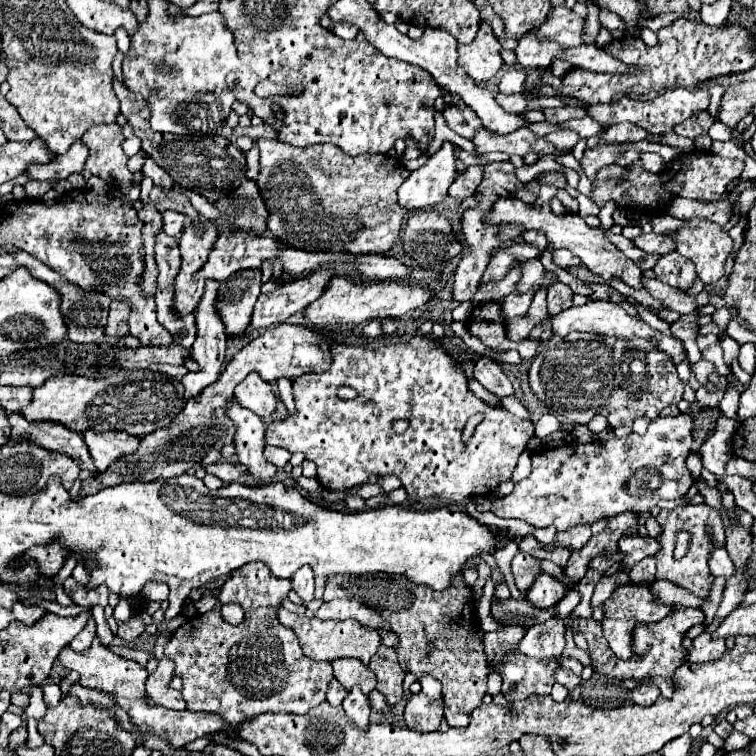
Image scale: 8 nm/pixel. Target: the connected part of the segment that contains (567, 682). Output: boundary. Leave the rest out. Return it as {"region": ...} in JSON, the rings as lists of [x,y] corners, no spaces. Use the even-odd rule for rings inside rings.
{"region":[[[558,666],[558,668],[554,670],[554,678],[556,678],[558,684],[562,684],[562,686],[568,688],[568,690],[572,690],[574,686],[578,686],[578,682],[580,682],[580,678],[578,678],[572,670],[566,670],[566,668],[562,668],[562,666]]]}

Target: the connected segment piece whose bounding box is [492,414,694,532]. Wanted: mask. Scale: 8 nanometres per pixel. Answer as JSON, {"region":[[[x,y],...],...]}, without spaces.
{"region":[[[678,414],[678,416],[672,416],[672,418],[656,418],[650,422],[648,426],[648,432],[644,436],[640,434],[628,434],[624,438],[612,438],[612,440],[606,440],[606,442],[590,442],[590,444],[564,444],[558,448],[546,448],[546,450],[540,450],[540,452],[534,452],[532,454],[532,472],[526,480],[518,482],[514,486],[514,492],[506,498],[496,498],[492,502],[492,512],[496,516],[502,516],[502,518],[520,518],[528,524],[532,524],[534,528],[546,528],[546,526],[554,526],[558,532],[566,532],[574,526],[580,526],[580,524],[592,524],[600,518],[610,518],[610,516],[616,516],[616,514],[622,514],[622,512],[636,512],[636,514],[644,514],[644,512],[650,512],[660,500],[680,500],[688,488],[692,486],[692,476],[690,476],[690,470],[686,466],[686,458],[688,454],[692,452],[692,432],[694,432],[694,418],[690,414]]]}

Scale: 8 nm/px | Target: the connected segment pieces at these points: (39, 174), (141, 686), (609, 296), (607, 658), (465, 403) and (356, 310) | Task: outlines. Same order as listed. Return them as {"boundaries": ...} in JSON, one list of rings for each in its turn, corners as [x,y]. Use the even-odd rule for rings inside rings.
{"boundaries":[[[[74,142],[68,152],[50,160],[50,164],[30,164],[26,168],[26,176],[30,180],[62,180],[68,178],[72,172],[82,172],[84,160],[88,156],[88,148],[82,142]]],[[[94,640],[92,646],[84,654],[78,654],[66,646],[60,652],[60,662],[66,668],[76,670],[80,674],[80,684],[86,684],[90,688],[98,688],[104,692],[114,692],[118,706],[122,706],[130,714],[132,722],[140,728],[140,732],[154,732],[154,734],[166,736],[174,748],[186,746],[188,742],[192,742],[196,738],[210,736],[224,728],[228,728],[228,732],[232,732],[230,724],[226,724],[226,720],[222,720],[222,716],[212,714],[212,712],[190,712],[190,710],[172,710],[172,708],[164,708],[164,706],[150,706],[146,702],[148,700],[146,698],[148,670],[142,664],[138,664],[136,660],[126,660],[126,658],[114,654],[110,648],[102,646],[98,640]]],[[[584,282],[584,286],[588,286],[592,292],[588,294],[588,300],[610,300],[614,304],[618,304],[620,308],[624,308],[626,312],[630,312],[630,316],[638,316],[638,310],[634,304],[630,304],[622,294],[618,294],[612,286],[608,284],[598,284],[598,282]]],[[[680,606],[680,608],[674,608],[674,612],[670,612],[670,616],[666,616],[666,620],[660,620],[658,624],[637,625],[632,636],[632,649],[640,655],[640,659],[635,659],[635,662],[634,660],[618,660],[618,656],[614,656],[612,648],[606,644],[600,622],[594,622],[592,618],[588,618],[588,620],[580,618],[578,630],[588,642],[588,652],[592,656],[592,660],[596,662],[596,668],[602,674],[606,674],[611,681],[620,682],[624,679],[632,679],[640,684],[654,684],[660,689],[661,696],[671,698],[674,692],[674,670],[682,664],[684,656],[688,653],[682,647],[684,634],[688,632],[688,628],[702,624],[702,622],[704,622],[704,614],[700,608]]],[[[414,336],[414,340],[410,342],[402,342],[402,344],[392,344],[392,346],[384,346],[382,350],[370,350],[370,348],[362,348],[362,346],[348,346],[348,344],[334,344],[332,346],[332,366],[322,372],[322,374],[306,374],[306,376],[298,376],[292,380],[292,394],[294,394],[294,404],[296,404],[296,414],[288,416],[288,418],[282,418],[282,420],[266,420],[266,444],[272,444],[272,446],[280,446],[280,448],[286,448],[290,454],[294,452],[302,452],[306,454],[306,458],[310,462],[316,464],[318,468],[318,482],[328,488],[328,490],[348,490],[348,488],[354,488],[358,484],[364,484],[368,482],[368,478],[372,474],[376,476],[386,476],[386,474],[396,474],[400,480],[402,480],[402,488],[408,492],[410,498],[434,498],[438,496],[440,500],[448,500],[448,502],[462,502],[466,498],[472,498],[472,496],[484,496],[484,494],[492,494],[494,488],[500,484],[500,480],[510,480],[512,478],[512,472],[518,464],[518,458],[520,454],[524,452],[526,448],[526,440],[534,434],[534,424],[530,420],[520,420],[516,418],[514,414],[510,414],[506,408],[498,408],[498,406],[488,406],[484,400],[476,398],[468,386],[466,386],[466,376],[464,376],[464,370],[460,370],[460,366],[440,348],[436,346],[428,336]],[[340,386],[350,386],[358,392],[358,396],[354,400],[342,400],[338,396],[338,388]],[[480,414],[482,420],[480,424],[474,428],[472,436],[462,442],[462,432],[464,432],[464,426],[466,422]],[[398,418],[406,418],[410,420],[410,426],[406,432],[402,434],[396,434],[392,430],[392,420],[398,420]]],[[[336,276],[326,286],[326,292],[310,304],[304,312],[308,324],[314,326],[332,326],[332,324],[362,324],[368,320],[382,318],[400,318],[414,308],[422,308],[430,300],[430,292],[416,282],[398,282],[398,280],[370,280],[360,282],[344,276]]]]}

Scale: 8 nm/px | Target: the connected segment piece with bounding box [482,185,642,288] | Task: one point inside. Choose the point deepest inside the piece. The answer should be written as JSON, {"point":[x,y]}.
{"point":[591,245]}

